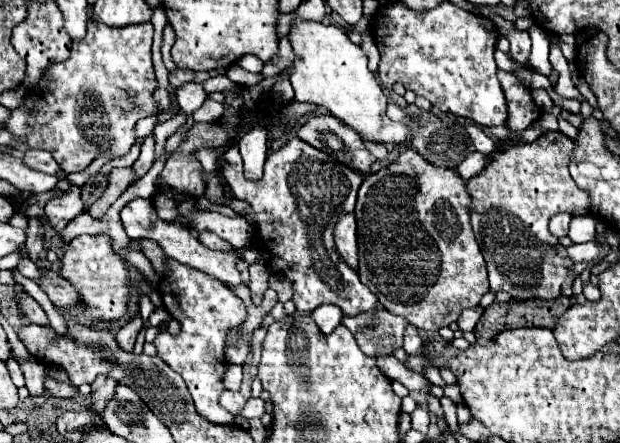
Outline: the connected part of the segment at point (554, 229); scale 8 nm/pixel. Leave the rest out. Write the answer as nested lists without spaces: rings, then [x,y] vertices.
[[[556,214],[556,216],[550,220],[550,232],[552,232],[556,238],[564,238],[564,236],[568,234],[570,220],[572,220],[570,214]]]

